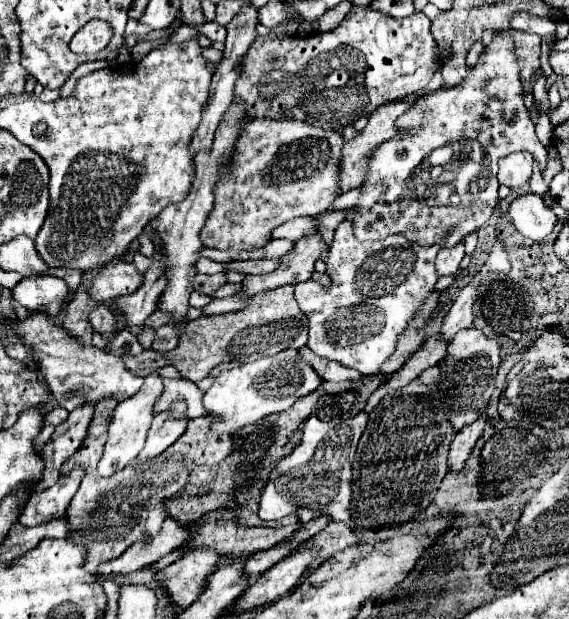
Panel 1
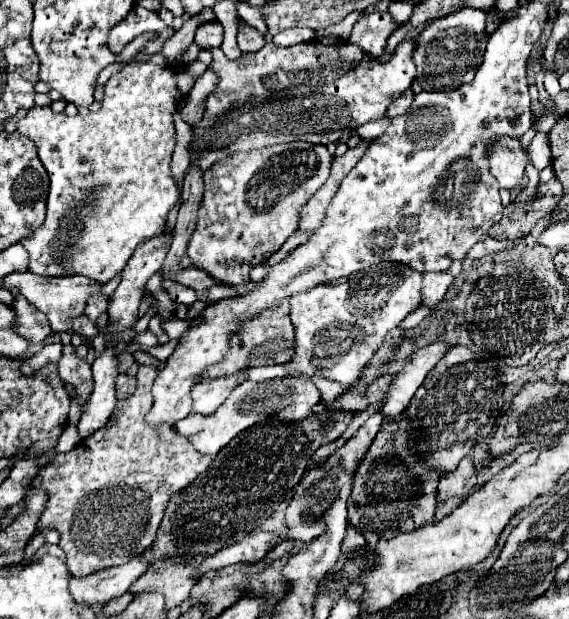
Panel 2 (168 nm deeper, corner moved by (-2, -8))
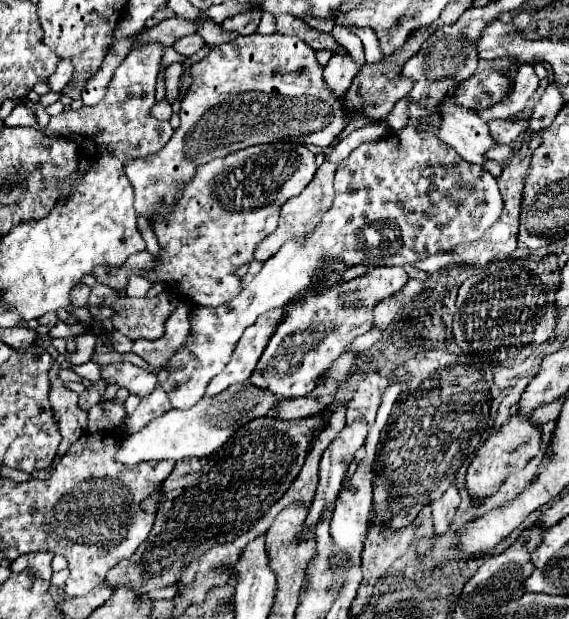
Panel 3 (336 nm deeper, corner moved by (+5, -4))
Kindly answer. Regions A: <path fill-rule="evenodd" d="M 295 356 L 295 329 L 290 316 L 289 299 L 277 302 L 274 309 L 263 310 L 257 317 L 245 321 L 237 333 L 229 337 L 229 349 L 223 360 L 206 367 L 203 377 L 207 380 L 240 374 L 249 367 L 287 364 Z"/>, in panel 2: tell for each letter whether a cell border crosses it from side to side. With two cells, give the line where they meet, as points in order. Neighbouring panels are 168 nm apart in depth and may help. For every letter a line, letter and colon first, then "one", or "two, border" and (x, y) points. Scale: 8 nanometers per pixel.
A: one

